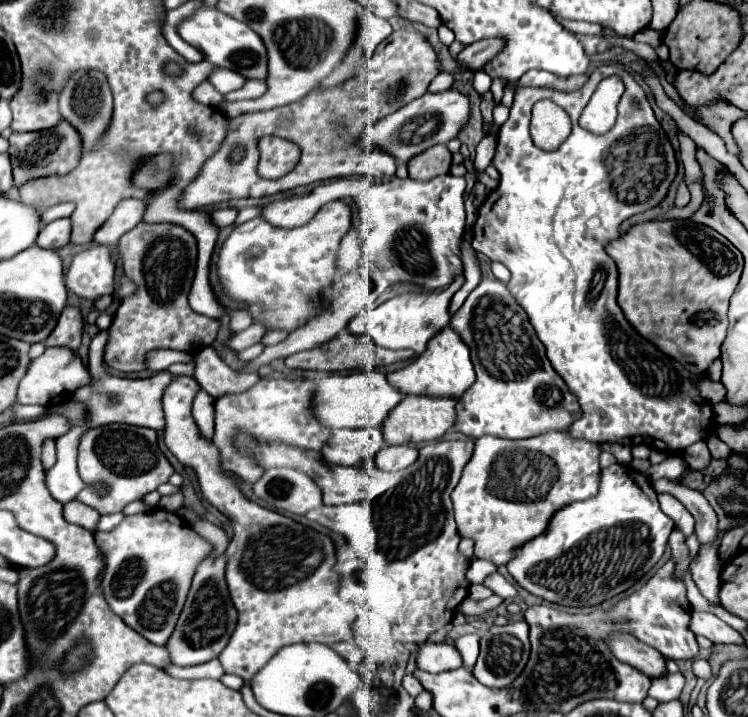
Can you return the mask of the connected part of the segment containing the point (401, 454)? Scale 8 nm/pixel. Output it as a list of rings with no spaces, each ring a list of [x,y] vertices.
[[[386,446],[376,456],[376,466],[380,470],[404,470],[418,458],[418,448],[414,446]]]

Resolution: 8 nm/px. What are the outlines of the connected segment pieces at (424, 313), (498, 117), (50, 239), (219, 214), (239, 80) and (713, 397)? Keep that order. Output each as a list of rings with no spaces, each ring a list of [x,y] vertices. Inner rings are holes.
[[[448,286],[442,292],[404,292],[404,294],[398,294],[394,298],[386,300],[384,304],[380,304],[378,308],[366,312],[368,334],[382,348],[388,348],[388,350],[410,348],[416,354],[422,354],[426,350],[428,340],[436,332],[440,332],[444,326],[450,324],[448,304],[450,304],[450,298],[454,296],[454,292],[456,290],[452,286]]]
[[[500,104],[500,106],[494,110],[494,130],[492,130],[494,138],[498,138],[500,126],[506,122],[506,118],[508,118],[508,108],[506,108],[504,104]]]
[[[60,218],[60,220],[54,220],[50,224],[46,224],[38,238],[36,238],[36,244],[40,248],[62,248],[70,242],[70,220],[68,218]]]
[[[220,208],[220,210],[212,210],[210,212],[210,216],[212,216],[212,220],[214,220],[214,224],[218,224],[220,228],[222,226],[228,226],[228,224],[234,224],[234,220],[236,220],[236,216],[238,216],[238,208]]]
[[[216,68],[216,72],[212,72],[212,76],[210,76],[210,82],[212,82],[212,86],[214,86],[220,94],[228,94],[228,92],[232,92],[232,90],[242,88],[242,84],[244,84],[246,80],[244,80],[242,76],[238,76],[236,72]]]
[[[702,376],[700,384],[698,384],[698,390],[700,390],[702,398],[708,400],[710,404],[718,404],[718,402],[726,400],[726,388],[724,388],[724,384],[722,382],[712,382],[706,376]]]

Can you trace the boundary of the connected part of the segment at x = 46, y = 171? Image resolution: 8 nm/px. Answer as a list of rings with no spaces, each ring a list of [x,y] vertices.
[[[64,120],[52,128],[52,130],[42,130],[42,132],[14,132],[10,138],[10,160],[12,160],[12,176],[14,184],[22,186],[28,180],[34,178],[44,178],[44,176],[64,176],[72,172],[78,162],[80,162],[80,136],[66,124]]]

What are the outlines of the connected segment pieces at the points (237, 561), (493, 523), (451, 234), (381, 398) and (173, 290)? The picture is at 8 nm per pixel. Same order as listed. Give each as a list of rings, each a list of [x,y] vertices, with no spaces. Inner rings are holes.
[[[178,376],[166,388],[164,444],[182,466],[196,472],[202,496],[208,504],[218,508],[232,522],[234,538],[226,550],[226,580],[230,598],[238,610],[238,624],[218,660],[226,674],[236,674],[250,682],[282,646],[298,642],[334,644],[352,640],[356,612],[338,596],[332,540],[278,512],[250,502],[240,492],[236,480],[222,470],[218,448],[202,436],[192,418],[192,400],[198,390],[200,386],[192,376]]]
[[[548,432],[526,440],[506,440],[496,436],[478,438],[474,454],[464,466],[462,478],[452,492],[458,534],[462,538],[474,540],[476,558],[490,560],[496,566],[506,566],[524,544],[528,544],[548,528],[550,518],[560,508],[578,500],[588,500],[598,494],[602,470],[600,452],[600,444],[576,440],[568,432]]]
[[[452,174],[436,176],[428,182],[422,180],[410,180],[410,178],[394,178],[390,182],[370,182],[368,178],[340,178],[332,180],[326,184],[320,184],[314,188],[308,196],[294,196],[286,198],[280,202],[272,202],[264,206],[264,218],[280,228],[294,228],[306,224],[318,210],[324,205],[324,202],[340,200],[340,198],[354,198],[358,208],[360,208],[360,226],[358,230],[358,244],[362,248],[362,262],[360,266],[364,268],[366,264],[376,264],[378,270],[382,270],[382,278],[388,280],[390,284],[396,282],[412,282],[424,290],[438,290],[448,284],[458,274],[464,274],[464,264],[462,264],[462,234],[464,234],[464,190],[466,190],[466,180],[456,178]]]
[[[370,368],[370,370],[360,370],[352,374],[332,374],[322,378],[316,384],[314,390],[314,400],[312,400],[312,412],[318,416],[322,424],[328,428],[368,428],[376,426],[380,428],[390,410],[402,400],[402,392],[394,388],[388,380],[386,374]]]
[[[140,222],[128,230],[118,244],[118,254],[124,264],[124,274],[138,286],[134,296],[120,302],[106,344],[104,360],[120,372],[146,370],[146,354],[158,348],[180,352],[196,352],[210,346],[218,334],[220,320],[196,314],[188,306],[188,290],[196,270],[196,238],[178,224],[146,224]],[[150,292],[150,296],[148,296]]]

